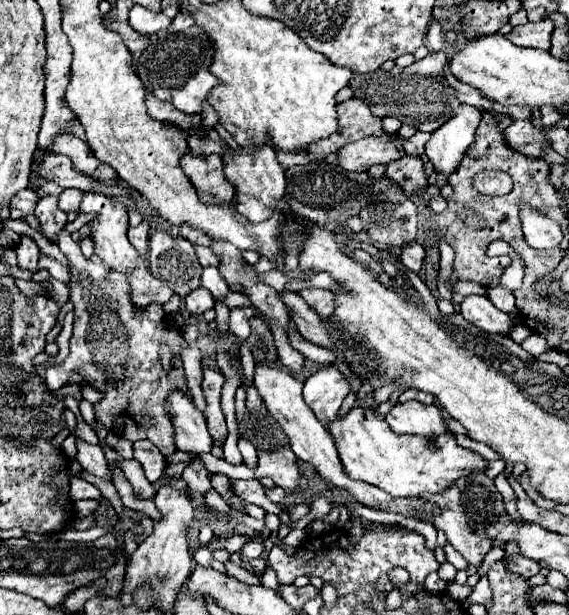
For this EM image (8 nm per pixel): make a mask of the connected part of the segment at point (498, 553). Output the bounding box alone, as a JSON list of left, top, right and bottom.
[478,546,505,576]

